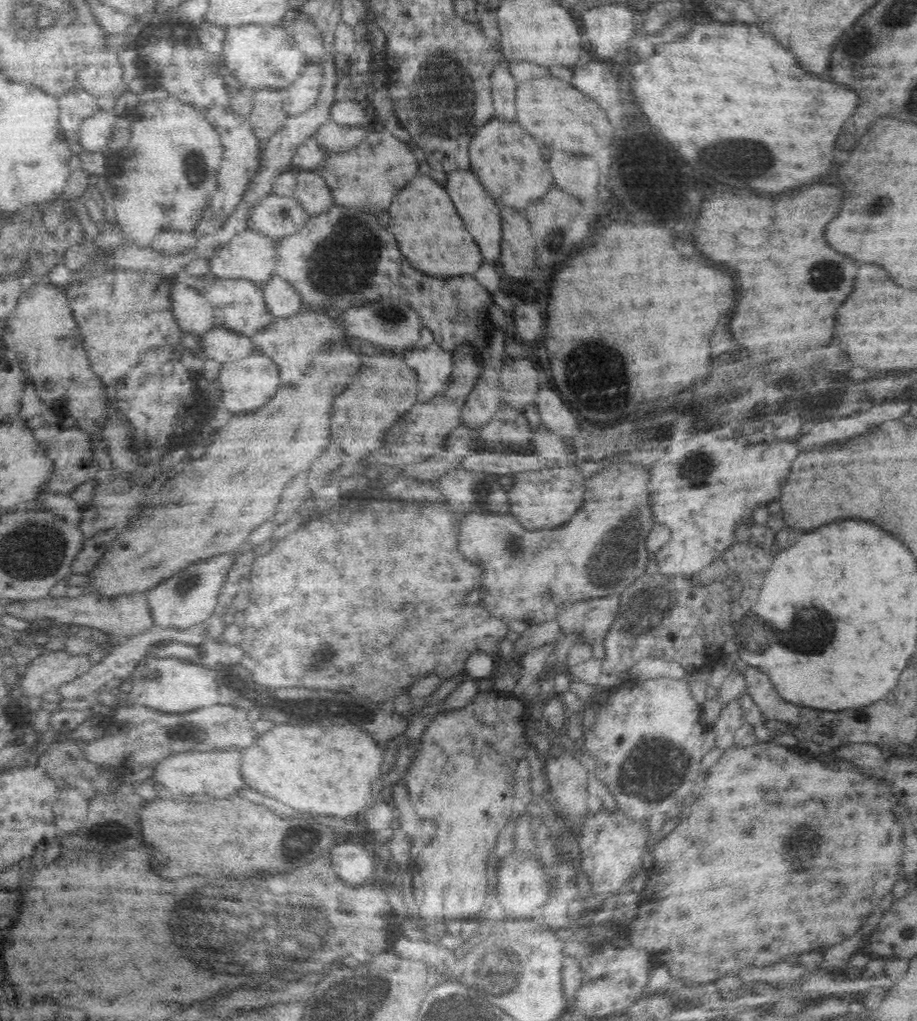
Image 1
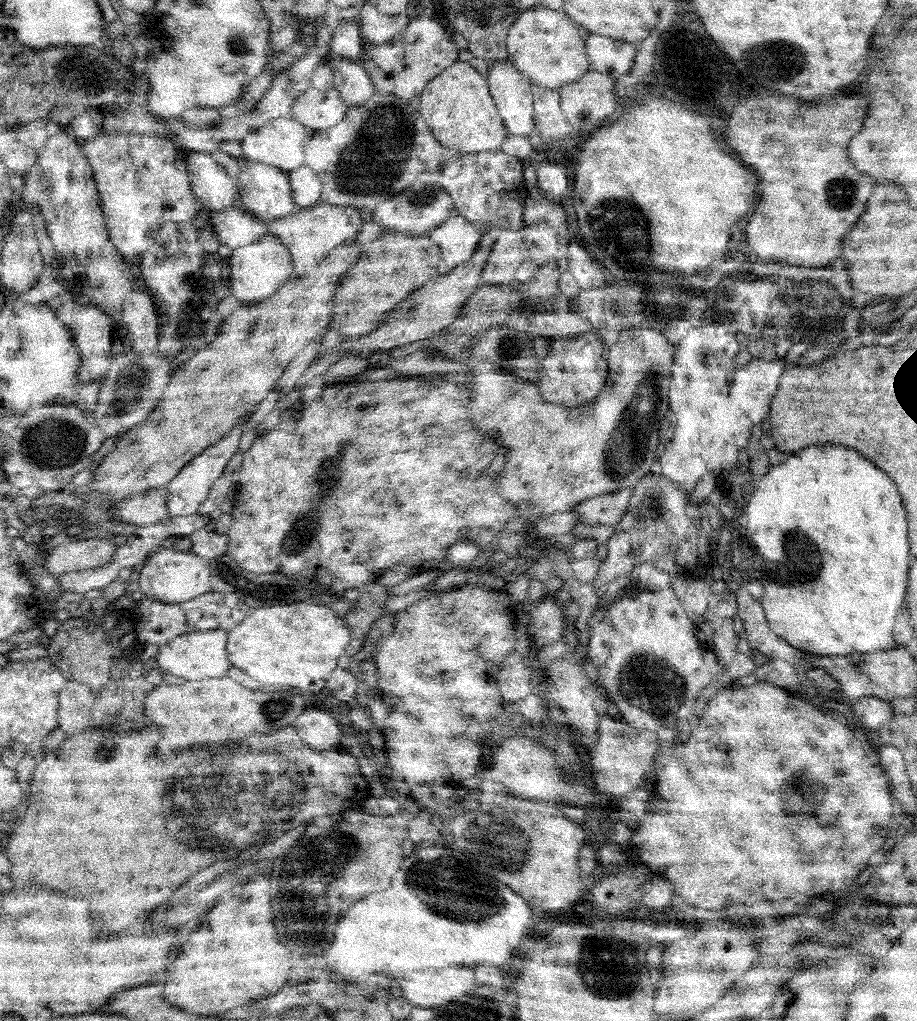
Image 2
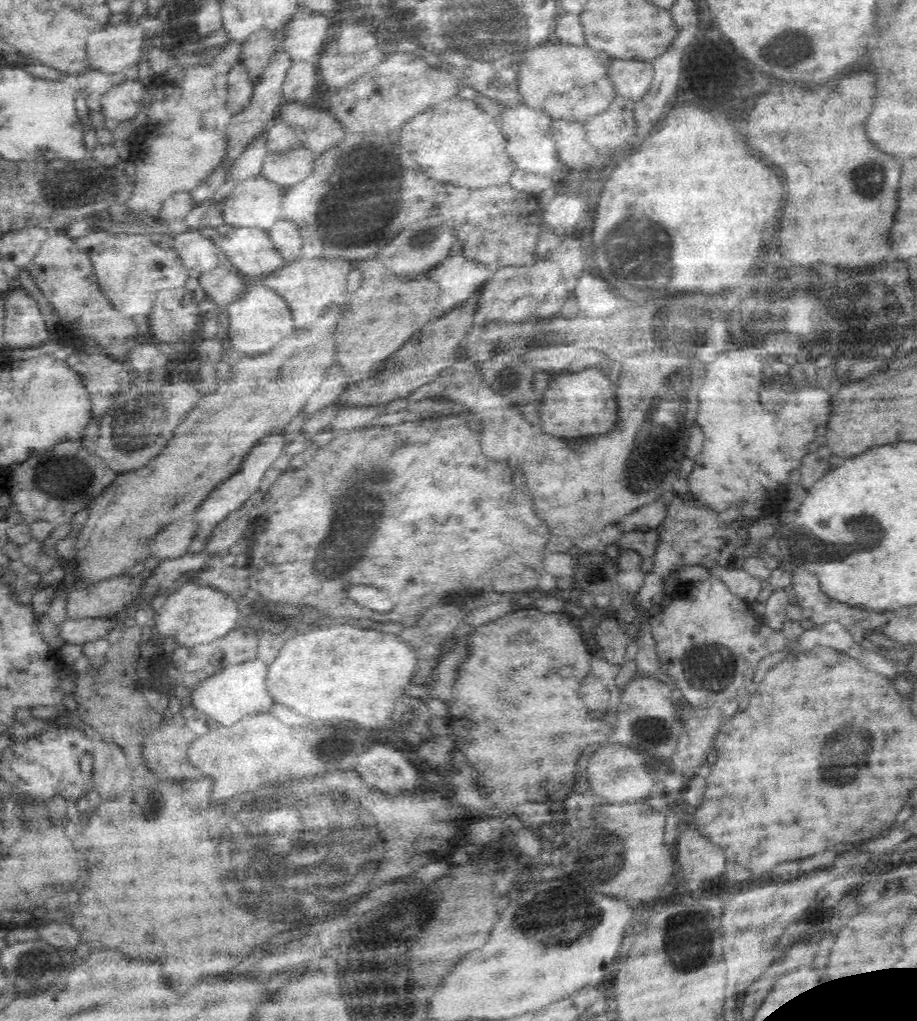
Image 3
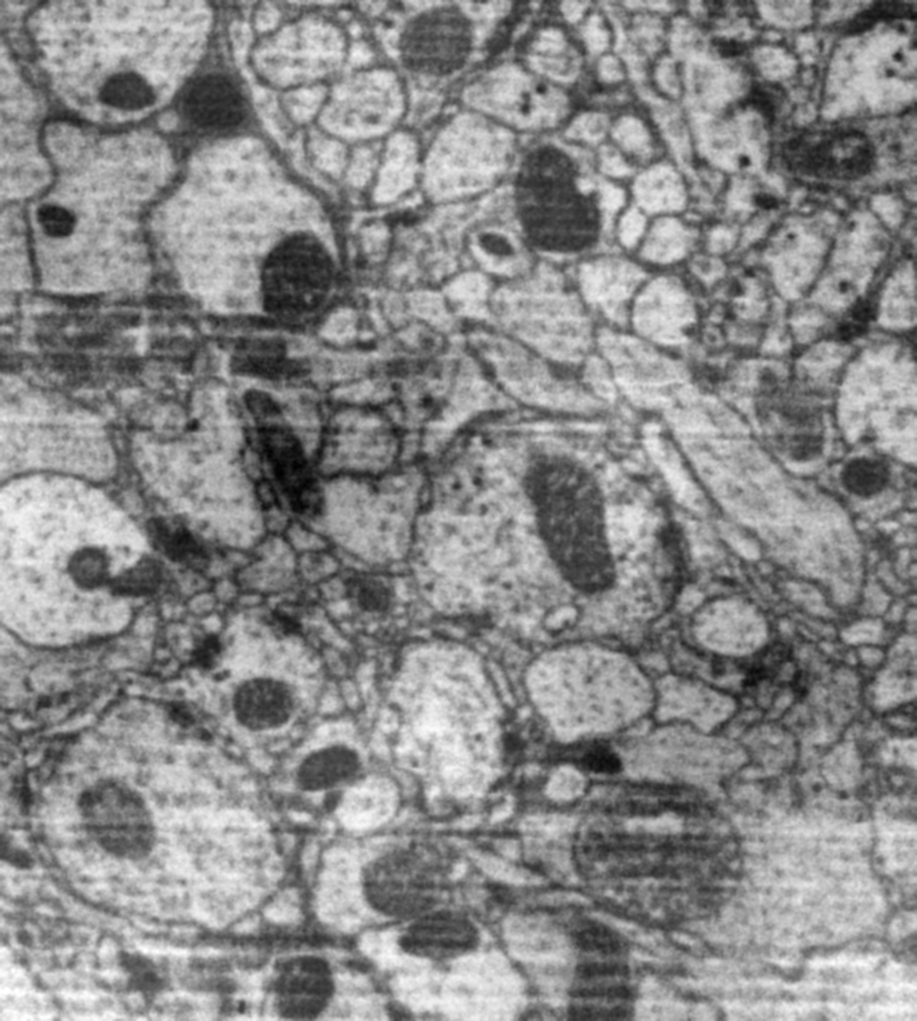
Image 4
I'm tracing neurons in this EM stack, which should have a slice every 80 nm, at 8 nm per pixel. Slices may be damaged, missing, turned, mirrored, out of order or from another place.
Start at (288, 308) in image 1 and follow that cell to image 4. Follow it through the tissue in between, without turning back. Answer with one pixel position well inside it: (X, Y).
(631, 223)

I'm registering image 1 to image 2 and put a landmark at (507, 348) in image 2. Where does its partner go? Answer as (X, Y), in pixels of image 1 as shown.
(484, 482)

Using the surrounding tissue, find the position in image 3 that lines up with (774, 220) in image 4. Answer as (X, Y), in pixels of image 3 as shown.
(143, 239)

